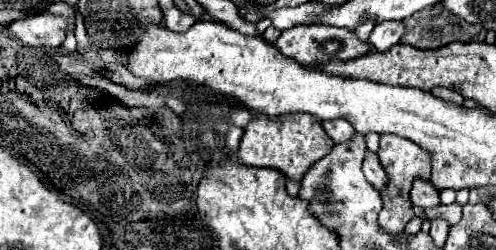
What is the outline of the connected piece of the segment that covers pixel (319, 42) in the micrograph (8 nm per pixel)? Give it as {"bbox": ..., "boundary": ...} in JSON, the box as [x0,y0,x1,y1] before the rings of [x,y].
{"bbox":[273,25,369,65],"boundary":[[[297,25],[279,35],[279,39],[273,43],[277,51],[283,55],[289,55],[297,59],[301,65],[311,65],[311,63],[329,63],[329,61],[347,61],[361,57],[369,51],[369,43],[363,43],[357,39],[355,31],[343,29],[343,27],[329,27],[329,25]]]}

